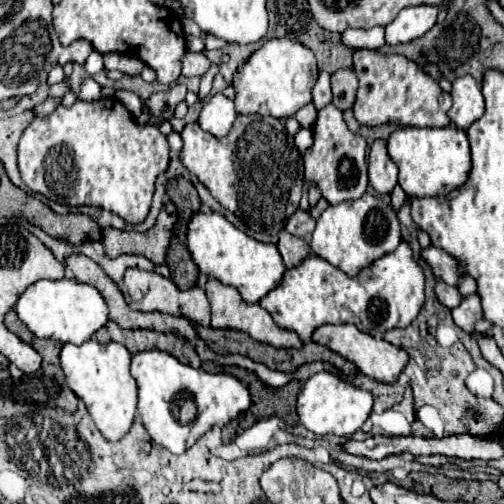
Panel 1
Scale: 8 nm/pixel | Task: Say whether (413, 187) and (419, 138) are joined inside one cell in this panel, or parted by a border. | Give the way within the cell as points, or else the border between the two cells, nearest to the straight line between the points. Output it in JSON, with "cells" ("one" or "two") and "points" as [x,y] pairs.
{"cells":"one","points":[[424,163]]}

